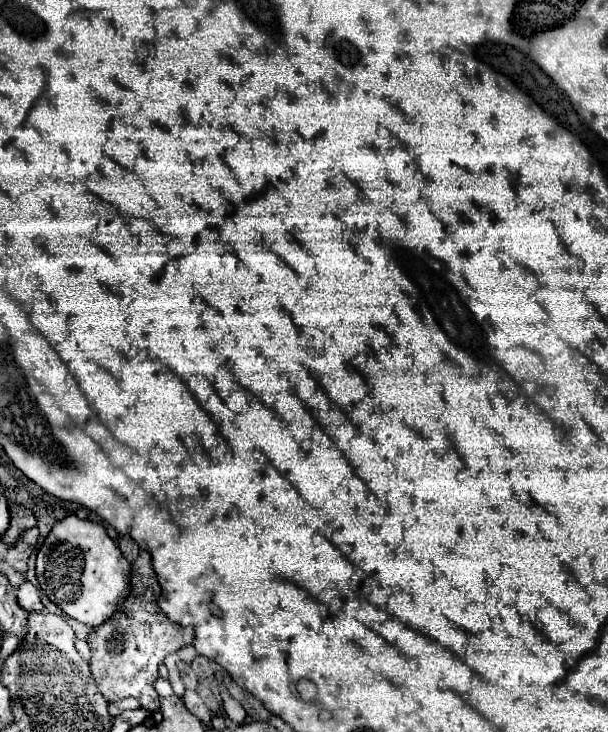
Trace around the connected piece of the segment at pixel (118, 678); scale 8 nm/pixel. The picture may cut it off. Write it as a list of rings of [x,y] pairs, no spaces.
[[[141,550],[137,560],[131,564],[131,592],[127,600],[107,622],[93,628],[87,640],[91,648],[91,674],[107,702],[133,696],[141,702],[141,708],[159,710],[159,698],[153,688],[153,682],[157,680],[157,666],[165,656],[193,644],[193,630],[169,620],[161,612],[157,604],[159,594],[161,586],[151,566],[151,554]]]

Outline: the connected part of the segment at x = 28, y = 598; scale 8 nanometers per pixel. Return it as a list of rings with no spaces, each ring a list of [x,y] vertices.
[[[25,580],[21,586],[19,586],[19,590],[17,590],[17,600],[19,600],[19,606],[21,608],[25,608],[27,612],[43,612],[45,610],[45,606],[43,606],[43,602],[41,602],[41,598],[39,598],[39,592],[37,592],[37,588],[29,582],[29,580]]]

